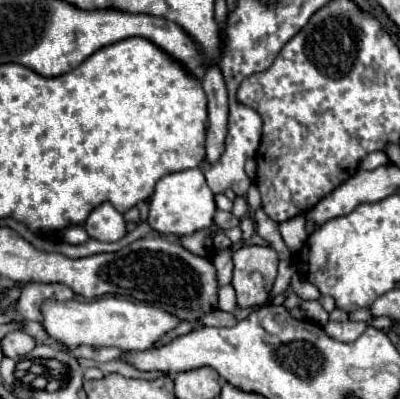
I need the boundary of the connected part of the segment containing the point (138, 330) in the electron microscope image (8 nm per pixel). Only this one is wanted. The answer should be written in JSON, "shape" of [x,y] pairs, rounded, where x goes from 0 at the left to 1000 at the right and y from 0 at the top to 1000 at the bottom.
{"shape":[[[263,739],[238,754],[138,754],[118,749],[103,764],[103,815],[113,835],[148,855],[168,875],[188,875],[198,865],[218,865],[233,875],[253,870],[303,870],[318,880],[363,880],[373,875],[403,840],[448,815],[438,789],[413,784],[398,769],[368,764],[318,744]]]}

